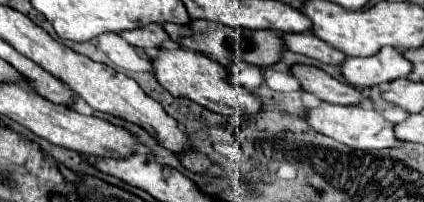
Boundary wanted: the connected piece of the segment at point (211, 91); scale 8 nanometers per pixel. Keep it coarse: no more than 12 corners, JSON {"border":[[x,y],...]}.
{"border":[[158,49],[160,85],[220,115],[262,103],[224,65],[186,49]]}

